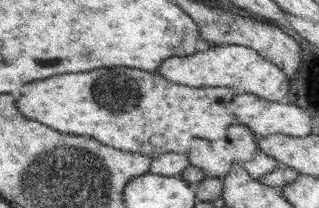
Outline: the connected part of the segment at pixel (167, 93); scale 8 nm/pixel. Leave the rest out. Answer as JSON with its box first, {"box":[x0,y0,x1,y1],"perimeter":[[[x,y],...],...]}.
{"box":[16,68,237,158],"perimeter":[[[98,68],[86,74],[60,74],[48,80],[32,82],[18,97],[16,105],[27,119],[36,120],[64,135],[88,136],[122,152],[142,153],[154,158],[164,153],[188,153],[193,139],[214,142],[226,138],[227,129],[237,124],[229,108],[235,95],[234,89],[228,87],[194,88],[172,83],[158,70]]]}

